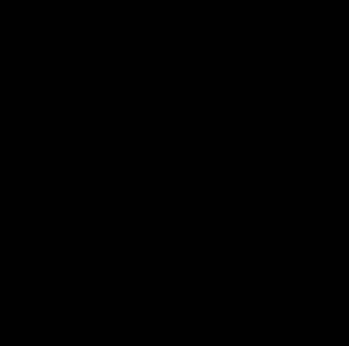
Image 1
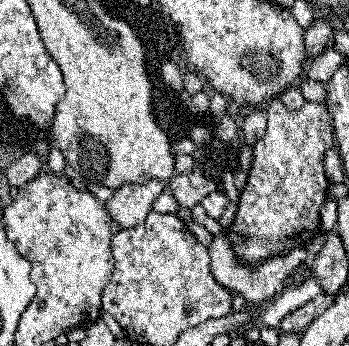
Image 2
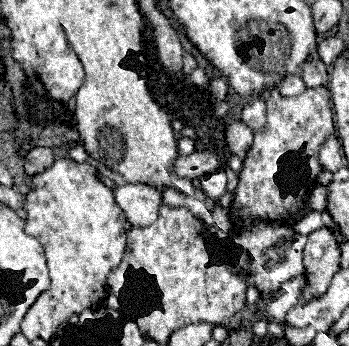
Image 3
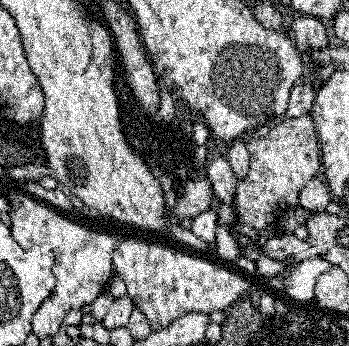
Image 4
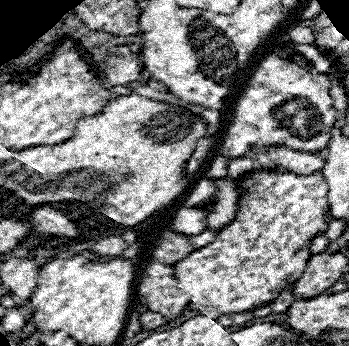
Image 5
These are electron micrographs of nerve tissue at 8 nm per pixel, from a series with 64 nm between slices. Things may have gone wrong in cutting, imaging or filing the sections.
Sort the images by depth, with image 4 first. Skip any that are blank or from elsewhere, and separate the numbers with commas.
4, 3, 2, 5

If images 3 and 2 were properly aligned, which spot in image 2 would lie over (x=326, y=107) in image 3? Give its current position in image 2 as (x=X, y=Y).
(x=326, y=124)

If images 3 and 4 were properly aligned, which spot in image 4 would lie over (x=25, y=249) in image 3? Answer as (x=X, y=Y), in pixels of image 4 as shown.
(x=5, y=251)

